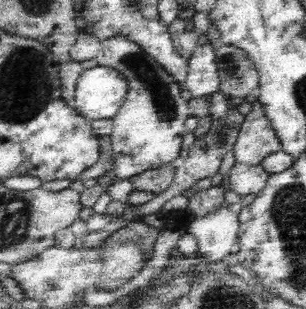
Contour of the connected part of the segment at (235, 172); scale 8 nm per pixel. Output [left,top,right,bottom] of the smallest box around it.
[228,162,270,196]

